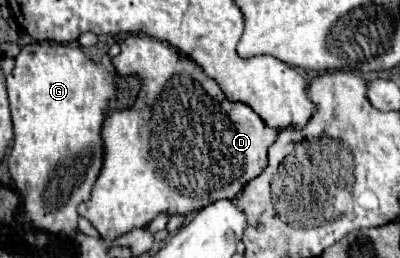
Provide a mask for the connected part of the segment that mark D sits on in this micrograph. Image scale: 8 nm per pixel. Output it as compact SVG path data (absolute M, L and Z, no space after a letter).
M128 36L124 42L122 42L122 52L120 56L116 56L114 60L114 66L118 70L120 76L140 76L142 78L142 90L140 90L140 96L136 100L136 106L130 108L130 110L110 110L108 116L106 116L106 124L104 124L104 130L102 130L102 138L106 140L106 156L104 156L104 166L102 166L102 172L94 184L94 190L92 190L92 196L90 200L86 200L80 208L78 208L78 214L84 216L98 232L102 238L116 238L116 236L122 236L126 232L130 232L132 228L142 228L146 226L152 218L156 218L160 212L168 212L168 214L188 214L192 210L198 210L214 200L220 200L220 198L236 198L238 192L242 190L242 186L252 180L254 176L258 176L258 172L262 172L262 168L266 168L266 150L268 146L276 140L276 134L278 130L276 128L270 128L250 106L246 104L236 104L236 102L228 102L226 96L222 94L222 90L218 88L218 84L208 78L204 74L204 70L188 56L182 56L178 54L178 50L174 50L170 44L166 42L160 42L160 40L154 40L150 36Z

